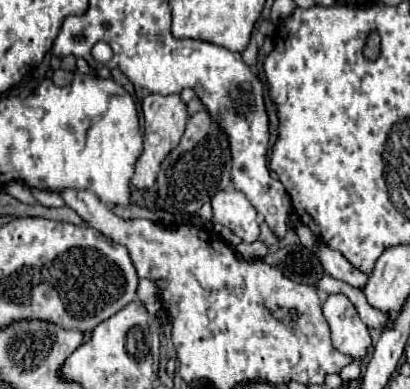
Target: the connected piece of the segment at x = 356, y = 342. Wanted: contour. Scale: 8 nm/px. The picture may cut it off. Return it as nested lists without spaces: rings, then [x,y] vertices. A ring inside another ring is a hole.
[[[329,294],[321,306],[331,328],[333,346],[357,360],[363,358],[371,346],[371,336],[349,298],[345,294]]]

